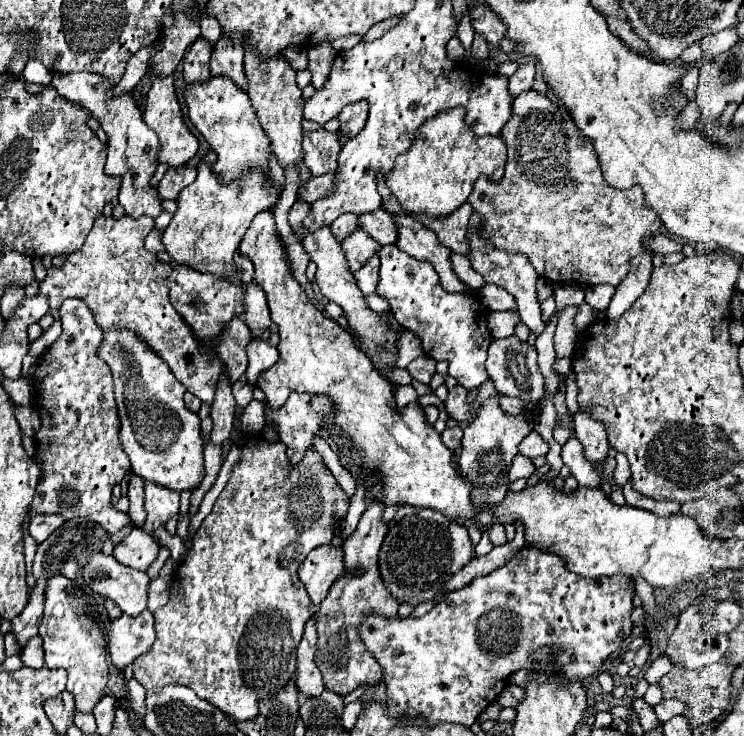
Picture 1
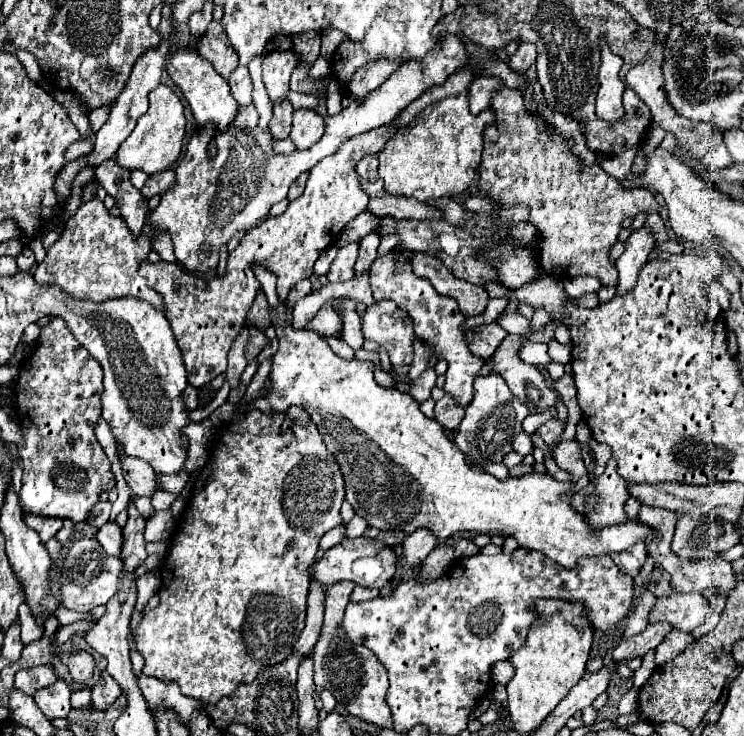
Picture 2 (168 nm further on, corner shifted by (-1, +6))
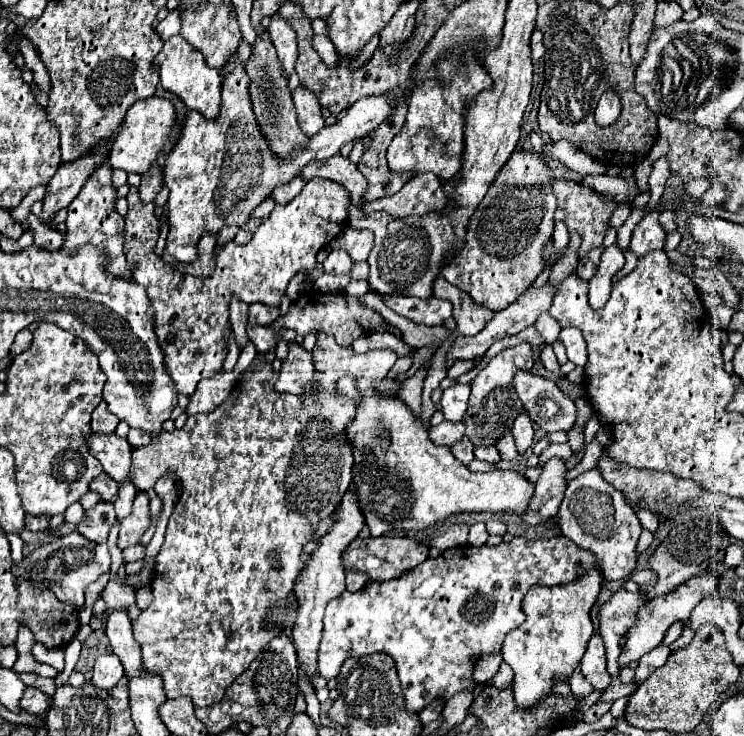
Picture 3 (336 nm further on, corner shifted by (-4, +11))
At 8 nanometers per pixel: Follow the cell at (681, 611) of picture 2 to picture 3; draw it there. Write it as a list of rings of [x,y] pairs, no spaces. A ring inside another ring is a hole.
[[[621,589],[599,611],[599,633],[603,637],[605,647],[611,649],[611,659],[607,659],[607,671],[611,677],[619,675],[617,657],[621,651],[621,637],[627,633],[629,627],[637,623],[637,613],[647,603],[649,599],[643,593],[629,593]]]

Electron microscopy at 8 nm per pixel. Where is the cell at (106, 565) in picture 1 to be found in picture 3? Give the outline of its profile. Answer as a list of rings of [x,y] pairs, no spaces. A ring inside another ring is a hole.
[[[75,531],[41,545],[25,545],[23,563],[19,567],[17,565],[13,567],[13,575],[21,579],[29,579],[39,589],[53,591],[59,601],[65,601],[81,609],[85,603],[87,585],[97,581],[101,575],[109,573],[109,567],[111,567],[111,555],[107,545],[97,545]]]

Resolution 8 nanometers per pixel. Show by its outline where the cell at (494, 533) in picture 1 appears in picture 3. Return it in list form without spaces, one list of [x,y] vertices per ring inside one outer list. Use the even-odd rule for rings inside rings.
[[[475,523],[475,525],[471,525],[471,529],[469,529],[469,543],[471,543],[473,547],[485,545],[487,537],[489,537],[489,533],[487,533],[487,529],[485,529],[485,523]]]

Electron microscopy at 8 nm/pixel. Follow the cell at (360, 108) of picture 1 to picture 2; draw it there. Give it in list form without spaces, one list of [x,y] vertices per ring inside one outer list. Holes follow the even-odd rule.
[[[378,58],[378,62],[368,62],[362,70],[356,70],[350,80],[350,92],[356,100],[366,98],[372,90],[376,90],[396,68],[400,62],[386,62],[386,58]]]

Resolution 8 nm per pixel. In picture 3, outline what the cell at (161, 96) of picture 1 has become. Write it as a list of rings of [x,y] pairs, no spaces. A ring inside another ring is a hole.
[[[153,95],[145,101],[133,103],[133,109],[129,109],[129,113],[125,115],[125,127],[123,127],[121,135],[117,135],[117,139],[111,147],[111,153],[109,153],[111,167],[123,169],[125,173],[141,173],[143,175],[159,157],[159,153],[163,151],[163,145],[169,141],[175,119],[177,119],[175,105],[165,97]]]

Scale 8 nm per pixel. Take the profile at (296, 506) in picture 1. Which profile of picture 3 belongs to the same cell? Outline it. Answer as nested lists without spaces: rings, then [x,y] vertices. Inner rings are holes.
[[[321,333],[319,343],[313,347],[313,355],[315,355],[315,369],[317,369],[317,381],[321,383],[319,385],[319,395],[317,397],[311,397],[309,393],[305,393],[303,397],[297,397],[297,395],[289,395],[289,393],[277,393],[273,383],[275,383],[275,371],[271,369],[269,363],[263,361],[261,355],[257,355],[257,359],[253,361],[251,369],[253,375],[243,375],[237,383],[237,389],[233,389],[233,393],[229,395],[227,401],[223,401],[215,411],[211,413],[201,413],[201,415],[191,415],[185,423],[183,429],[175,429],[171,433],[163,431],[161,437],[157,441],[153,441],[153,445],[145,445],[145,447],[137,447],[133,449],[133,465],[131,467],[131,482],[137,487],[139,493],[133,501],[133,511],[129,517],[125,517],[121,521],[121,531],[119,531],[119,547],[125,549],[127,545],[135,545],[139,543],[141,535],[143,535],[147,527],[149,527],[149,499],[147,495],[143,493],[144,490],[151,488],[167,471],[175,471],[179,483],[181,483],[181,497],[173,509],[173,515],[169,519],[169,525],[167,525],[167,537],[165,537],[165,543],[159,551],[159,565],[155,565],[155,577],[153,577],[153,583],[151,583],[151,589],[153,589],[153,603],[141,611],[141,615],[137,617],[137,621],[133,621],[133,635],[135,639],[139,641],[141,649],[143,649],[143,665],[149,673],[155,673],[163,679],[163,685],[165,685],[165,693],[169,699],[177,699],[177,697],[183,697],[183,695],[189,695],[193,699],[193,705],[195,707],[205,707],[205,705],[213,705],[213,703],[219,703],[225,695],[225,689],[235,681],[237,675],[241,675],[249,665],[251,661],[263,651],[269,647],[271,639],[277,637],[277,635],[289,635],[291,637],[291,631],[293,631],[293,625],[295,625],[295,617],[297,617],[297,609],[299,609],[299,601],[295,597],[295,583],[301,575],[301,571],[305,569],[307,561],[309,561],[309,555],[303,553],[303,547],[307,541],[313,539],[313,533],[317,531],[319,527],[319,521],[325,517],[325,515],[331,515],[341,497],[345,495],[345,491],[349,489],[349,481],[351,481],[351,467],[353,467],[353,453],[349,449],[349,441],[345,441],[345,433],[341,433],[341,429],[345,425],[349,425],[349,421],[353,419],[353,413],[355,413],[355,405],[353,401],[345,399],[345,397],[335,397],[333,395],[333,385],[339,377],[343,375],[355,375],[359,377],[359,383],[361,385],[361,393],[373,389],[375,383],[379,383],[389,371],[391,367],[395,365],[397,361],[397,353],[391,351],[391,349],[377,349],[377,351],[369,351],[369,353],[355,353],[351,347],[341,347],[335,343],[333,337]]]

